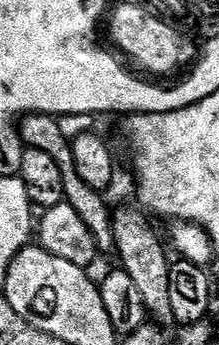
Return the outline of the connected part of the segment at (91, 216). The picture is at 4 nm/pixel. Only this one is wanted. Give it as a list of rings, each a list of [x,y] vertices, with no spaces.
[[[28,113],[22,116],[21,122],[18,124],[19,136],[23,138],[27,147],[41,149],[41,153],[49,153],[49,157],[53,157],[53,161],[57,161],[57,165],[61,169],[61,177],[65,181],[65,193],[63,194],[65,202],[73,205],[73,209],[77,209],[77,217],[81,217],[81,221],[85,221],[85,225],[89,225],[100,252],[110,252],[115,245],[111,228],[112,208],[107,208],[107,203],[103,200],[106,198],[100,192],[85,185],[85,181],[81,181],[81,177],[77,177],[77,165],[73,165],[71,139],[63,132],[62,125],[55,119],[58,118],[51,113]]]

